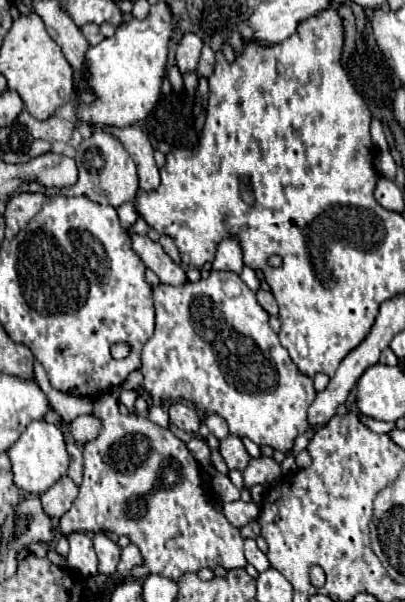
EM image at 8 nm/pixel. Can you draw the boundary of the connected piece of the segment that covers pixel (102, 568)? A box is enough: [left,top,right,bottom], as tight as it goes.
[94,532,120,574]

